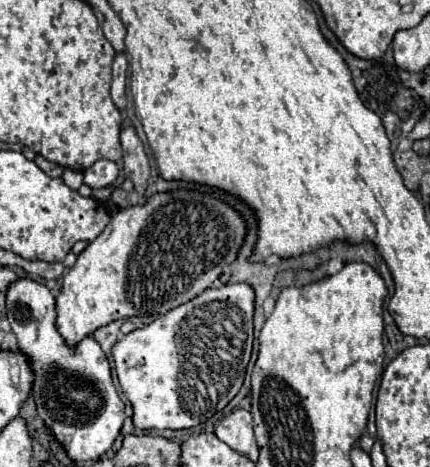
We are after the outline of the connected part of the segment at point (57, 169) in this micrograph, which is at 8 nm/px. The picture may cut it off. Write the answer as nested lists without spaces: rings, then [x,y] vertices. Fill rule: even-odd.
[[[36,155],[34,161],[36,161],[36,165],[38,165],[46,175],[50,175],[50,177],[60,177],[62,171],[64,171],[64,167],[60,167],[58,163],[52,163],[52,161],[44,159],[42,155]]]

